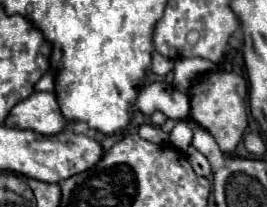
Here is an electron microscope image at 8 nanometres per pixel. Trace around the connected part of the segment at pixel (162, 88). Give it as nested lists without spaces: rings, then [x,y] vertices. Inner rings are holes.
[[[154,82],[140,88],[136,98],[136,108],[150,116],[152,112],[160,110],[168,118],[188,118],[188,96],[178,92],[174,86],[166,82]]]

